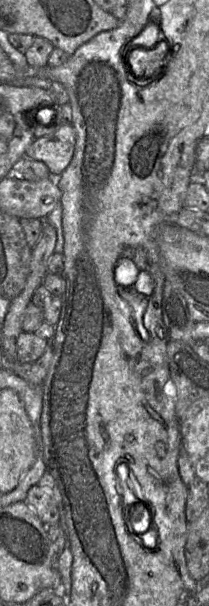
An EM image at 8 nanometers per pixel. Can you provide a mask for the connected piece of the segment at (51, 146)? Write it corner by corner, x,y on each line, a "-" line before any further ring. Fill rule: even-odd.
61,125
53,133
35,138
27,148
25,157
45,163
51,176
57,176
71,162
75,141
73,125

